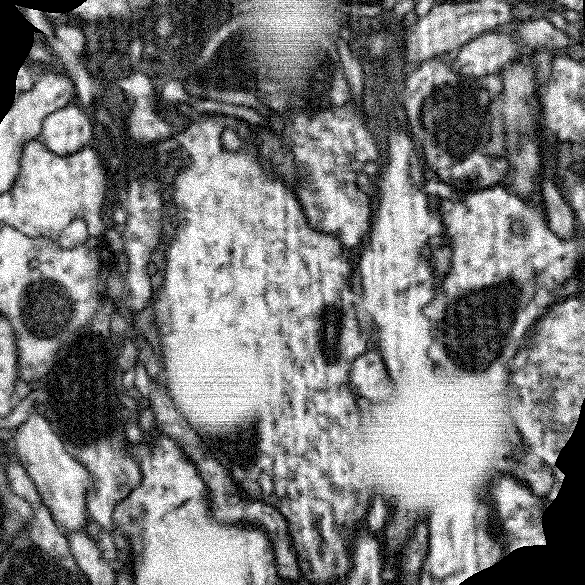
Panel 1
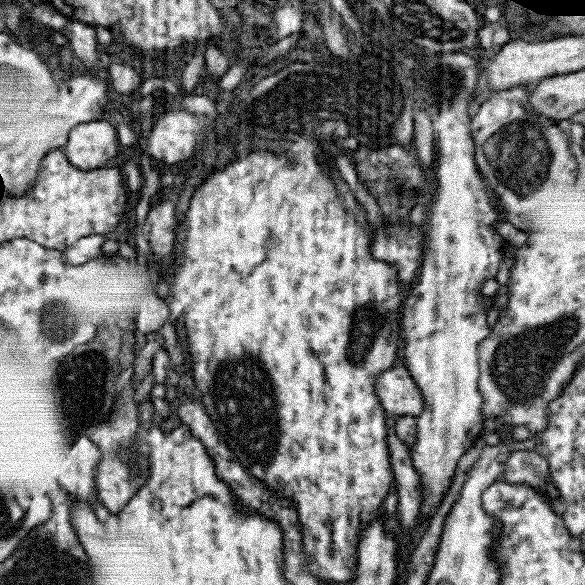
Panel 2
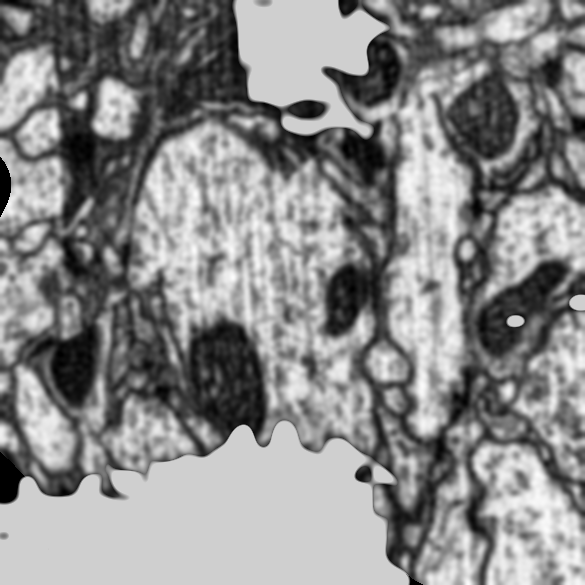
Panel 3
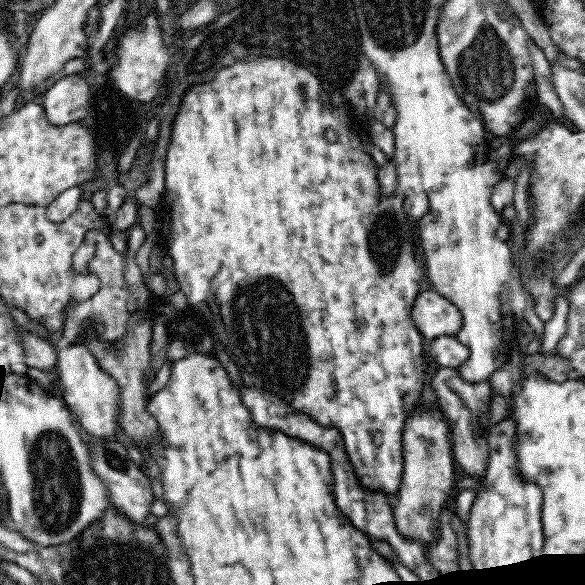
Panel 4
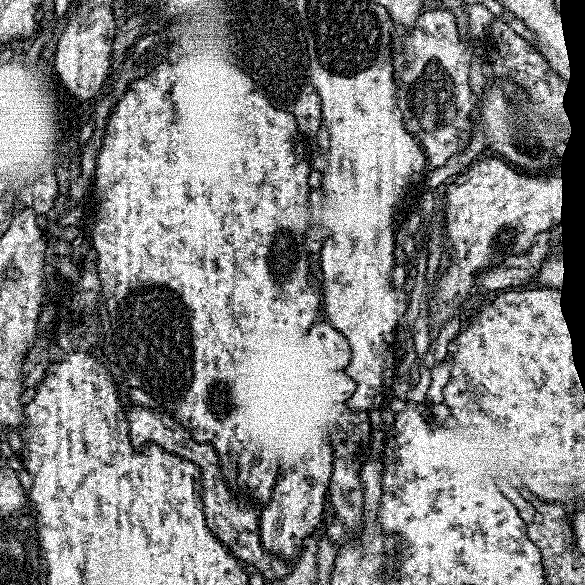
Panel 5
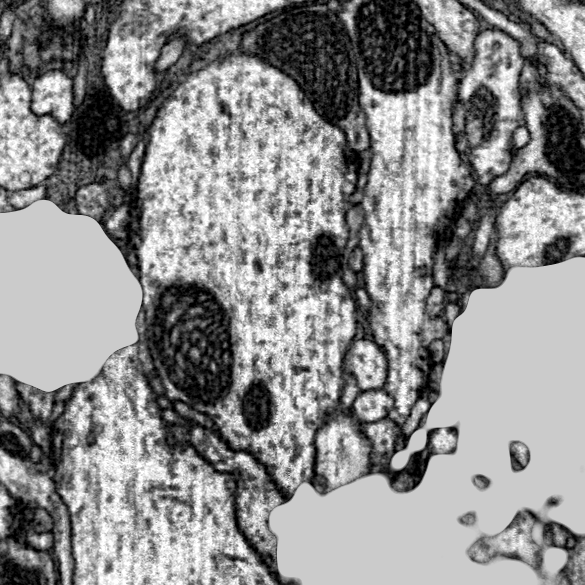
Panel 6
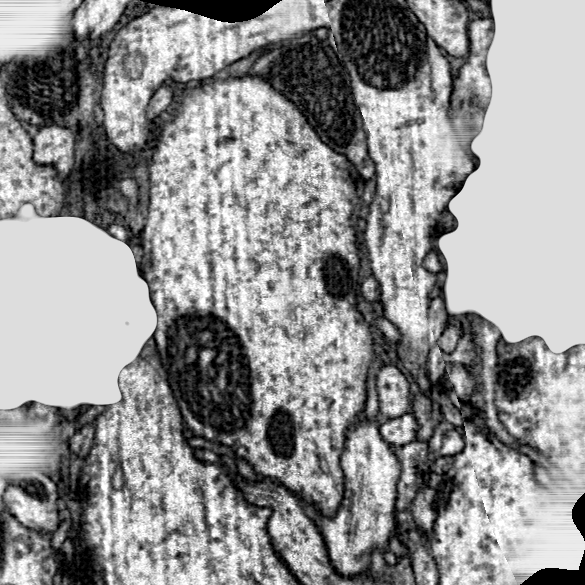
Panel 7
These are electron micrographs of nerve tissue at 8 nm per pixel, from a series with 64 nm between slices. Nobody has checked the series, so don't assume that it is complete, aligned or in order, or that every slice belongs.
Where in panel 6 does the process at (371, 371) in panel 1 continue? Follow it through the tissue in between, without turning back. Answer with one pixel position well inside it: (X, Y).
(365, 360)

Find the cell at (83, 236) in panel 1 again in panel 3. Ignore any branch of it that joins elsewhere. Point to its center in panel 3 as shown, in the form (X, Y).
(33, 237)

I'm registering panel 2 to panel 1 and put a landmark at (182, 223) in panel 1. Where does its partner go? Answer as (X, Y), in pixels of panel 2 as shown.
(198, 246)

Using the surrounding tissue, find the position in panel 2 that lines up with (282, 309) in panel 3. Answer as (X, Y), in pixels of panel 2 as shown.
(305, 332)

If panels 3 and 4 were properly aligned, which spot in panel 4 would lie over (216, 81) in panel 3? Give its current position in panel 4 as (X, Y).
(241, 34)

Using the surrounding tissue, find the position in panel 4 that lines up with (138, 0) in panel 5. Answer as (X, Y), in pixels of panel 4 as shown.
(186, 1)

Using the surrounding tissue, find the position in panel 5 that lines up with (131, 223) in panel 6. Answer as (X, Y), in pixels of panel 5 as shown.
(89, 216)

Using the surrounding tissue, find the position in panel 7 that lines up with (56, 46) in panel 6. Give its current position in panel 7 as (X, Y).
(52, 94)

